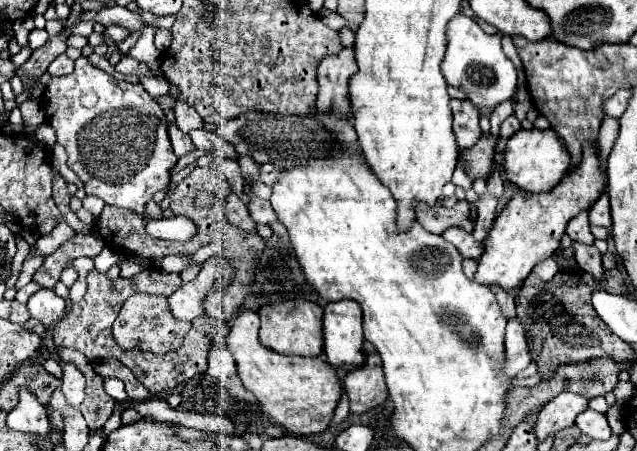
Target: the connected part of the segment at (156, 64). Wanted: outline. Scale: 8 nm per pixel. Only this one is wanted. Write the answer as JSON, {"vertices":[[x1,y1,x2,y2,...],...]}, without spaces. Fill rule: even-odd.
{"vertices":[[147,26,147,28,143,30,141,38,137,40,137,44,129,50,129,56,135,58,135,60,145,62,145,64,149,66,149,70,153,72,155,78,165,78,163,72,161,72,161,60,159,60,161,52,159,52,159,50,155,48,155,44,153,44,153,34,155,34,155,30,157,30,155,26]]}

